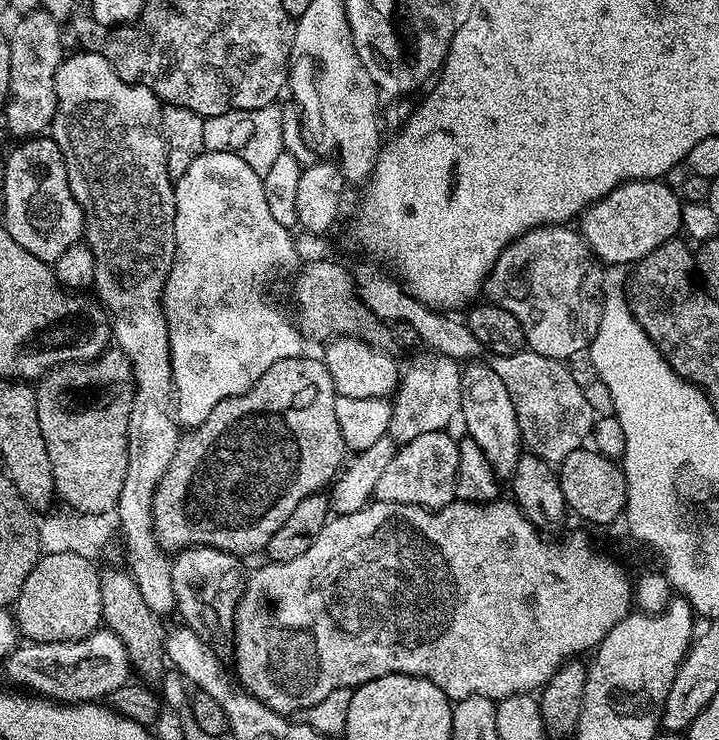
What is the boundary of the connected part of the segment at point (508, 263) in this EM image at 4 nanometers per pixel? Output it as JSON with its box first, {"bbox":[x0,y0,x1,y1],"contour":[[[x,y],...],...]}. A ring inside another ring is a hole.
{"bbox":[483,224,605,362],"contour":[[[543,224],[505,246],[483,291],[486,296],[488,292],[491,303],[518,318],[525,345],[531,351],[568,362],[583,348],[585,351],[598,334],[604,274],[605,269],[575,227]]]}

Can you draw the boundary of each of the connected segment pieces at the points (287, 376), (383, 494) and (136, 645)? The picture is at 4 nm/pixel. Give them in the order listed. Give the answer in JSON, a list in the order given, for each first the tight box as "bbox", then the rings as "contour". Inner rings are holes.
[{"bbox":[152,355,346,558],"contour":[[[308,355],[291,356],[274,362],[274,366],[270,366],[270,370],[266,370],[266,374],[262,374],[262,378],[258,378],[258,382],[250,386],[250,390],[218,402],[218,406],[210,410],[206,422],[181,435],[180,445],[174,450],[174,458],[170,458],[170,466],[166,466],[166,474],[162,474],[162,480],[158,482],[152,495],[152,524],[156,528],[156,541],[161,548],[217,548],[241,558],[248,558],[251,552],[263,553],[270,538],[274,538],[274,530],[278,530],[278,526],[282,526],[282,522],[286,522],[286,518],[294,514],[294,506],[298,506],[298,502],[302,502],[302,498],[310,494],[324,492],[336,479],[346,463],[346,445],[338,426],[338,414],[334,414],[334,402],[338,393],[334,386],[334,378],[330,378],[330,370],[326,370],[323,359],[316,357],[315,360]]]},{"bbox":[375,431,460,508],"contour":[[[447,431],[423,432],[409,444],[397,447],[382,478],[378,478],[375,499],[402,502],[419,508],[444,508],[457,499],[456,475],[460,445]]]},{"bbox":[99,568,166,684],"contour":[[[104,568],[100,573],[99,586],[102,590],[103,623],[115,633],[126,646],[128,660],[132,669],[141,681],[156,684],[166,669],[164,654],[164,630],[160,628],[161,621],[150,610],[142,592],[137,586],[136,579],[129,571],[118,568]]]}]

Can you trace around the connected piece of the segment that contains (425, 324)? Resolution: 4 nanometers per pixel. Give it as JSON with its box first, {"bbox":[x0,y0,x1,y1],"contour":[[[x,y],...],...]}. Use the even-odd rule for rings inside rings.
{"bbox":[359,276,482,362],"contour":[[[372,276],[368,281],[359,285],[360,300],[367,306],[374,315],[385,322],[396,320],[399,325],[406,324],[414,330],[416,340],[419,343],[428,345],[429,349],[441,352],[451,360],[457,362],[467,362],[479,357],[482,352],[478,338],[468,329],[467,323],[463,319],[455,320],[455,315],[449,314],[444,310],[427,308],[422,301],[416,299],[399,279],[388,276]],[[392,279],[392,280],[391,280]]]}

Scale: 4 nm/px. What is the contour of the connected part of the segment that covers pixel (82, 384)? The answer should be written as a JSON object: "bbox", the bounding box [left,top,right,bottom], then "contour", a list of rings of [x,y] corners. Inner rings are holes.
{"bbox":[35,346,136,515],"contour":[[[112,346],[92,360],[52,368],[39,377],[35,389],[38,426],[42,426],[46,454],[50,454],[50,466],[54,470],[55,495],[59,499],[61,496],[76,514],[102,515],[113,511],[122,494],[122,482],[126,482],[130,406],[136,389],[132,363],[121,348]]]}

